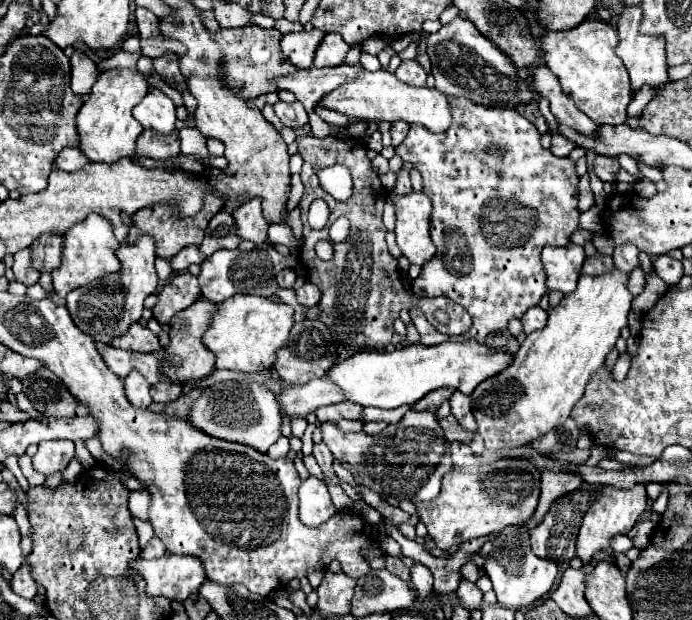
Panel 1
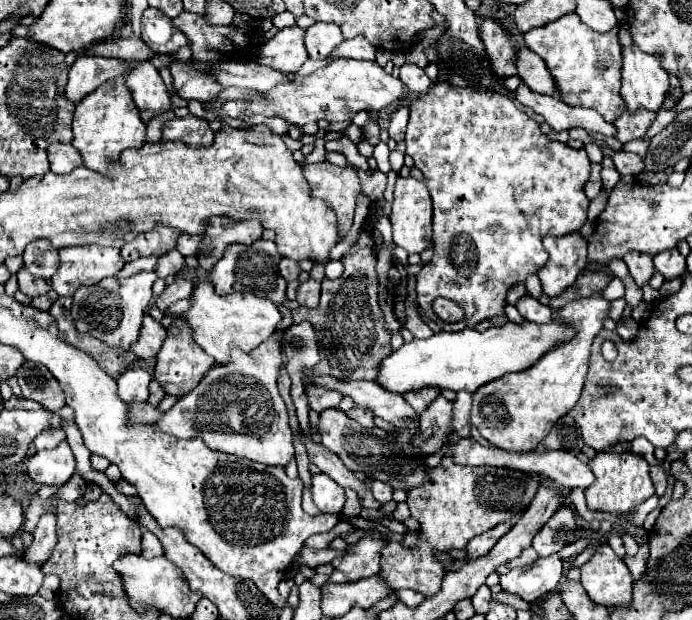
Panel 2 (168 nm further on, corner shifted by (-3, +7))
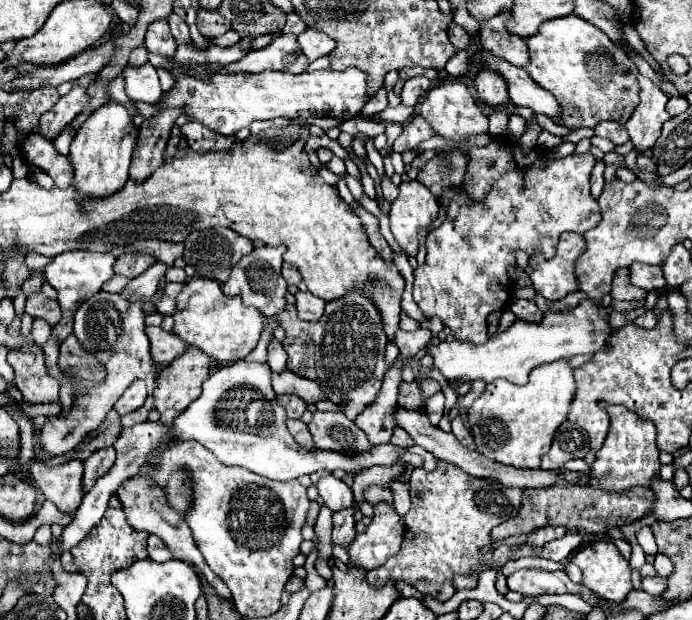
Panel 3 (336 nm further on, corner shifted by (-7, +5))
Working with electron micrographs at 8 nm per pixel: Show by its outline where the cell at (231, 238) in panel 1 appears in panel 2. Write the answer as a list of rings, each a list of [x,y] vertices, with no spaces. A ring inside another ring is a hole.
[[[183,233],[183,235],[179,235],[175,249],[177,249],[183,257],[195,255],[197,249],[199,249],[199,241],[201,241],[201,235],[187,235],[187,233]]]

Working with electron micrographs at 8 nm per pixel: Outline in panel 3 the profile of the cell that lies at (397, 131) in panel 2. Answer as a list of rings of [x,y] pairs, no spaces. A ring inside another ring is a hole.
[[[413,115],[405,125],[403,125],[403,133],[395,139],[393,143],[393,151],[403,153],[407,149],[417,147],[421,141],[433,137],[433,129],[427,121],[423,121],[421,115]]]

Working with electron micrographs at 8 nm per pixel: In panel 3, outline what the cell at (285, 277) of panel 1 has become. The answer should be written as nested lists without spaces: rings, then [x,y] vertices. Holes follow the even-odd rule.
[[[283,263],[283,277],[285,277],[285,281],[289,285],[299,285],[301,279],[303,279],[301,273],[299,273],[299,269],[295,265],[291,265],[291,263]]]

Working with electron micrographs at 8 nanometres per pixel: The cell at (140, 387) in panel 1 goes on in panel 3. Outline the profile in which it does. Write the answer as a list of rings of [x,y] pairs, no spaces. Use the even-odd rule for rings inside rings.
[[[137,379],[115,403],[115,409],[119,415],[127,415],[131,411],[137,411],[145,403],[145,397],[147,397],[147,387],[141,383],[141,379]]]

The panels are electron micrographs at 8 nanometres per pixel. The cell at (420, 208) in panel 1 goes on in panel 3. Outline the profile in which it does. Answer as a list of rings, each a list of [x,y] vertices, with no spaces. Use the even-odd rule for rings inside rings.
[[[403,181],[399,185],[399,197],[391,203],[389,219],[391,233],[407,255],[419,251],[419,229],[431,225],[439,215],[437,197],[433,197],[421,183]]]

